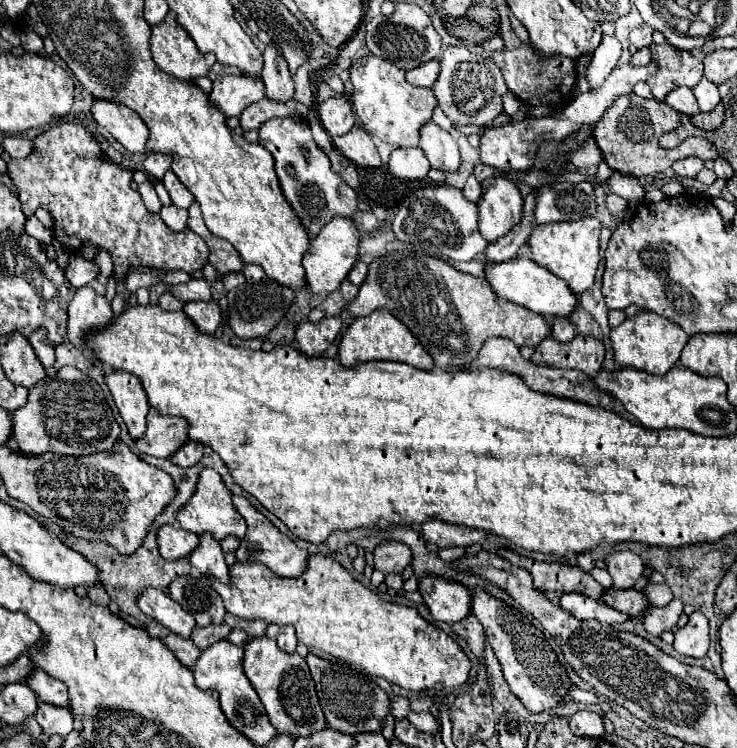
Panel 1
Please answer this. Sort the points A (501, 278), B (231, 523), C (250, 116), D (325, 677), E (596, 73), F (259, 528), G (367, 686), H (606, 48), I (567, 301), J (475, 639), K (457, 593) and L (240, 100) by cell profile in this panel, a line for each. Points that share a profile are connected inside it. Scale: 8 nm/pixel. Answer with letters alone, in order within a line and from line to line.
A I
B
C
D G
E H
F
J
K
L

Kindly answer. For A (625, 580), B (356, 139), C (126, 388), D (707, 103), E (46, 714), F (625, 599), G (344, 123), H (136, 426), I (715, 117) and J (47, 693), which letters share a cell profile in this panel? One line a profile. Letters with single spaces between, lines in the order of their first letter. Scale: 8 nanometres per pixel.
A
B
C H
D
E
F
G
I
J

